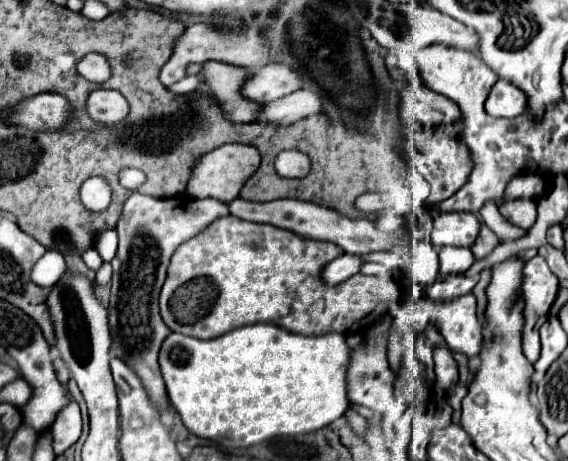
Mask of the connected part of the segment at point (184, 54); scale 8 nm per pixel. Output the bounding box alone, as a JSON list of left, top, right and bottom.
[161,24,271,86]

